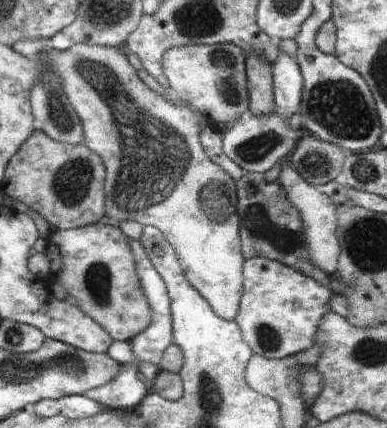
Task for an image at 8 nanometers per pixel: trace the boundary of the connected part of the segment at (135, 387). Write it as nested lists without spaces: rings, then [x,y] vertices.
[[[135,363],[121,364],[119,376],[110,384],[104,384],[85,393],[87,398],[100,402],[104,409],[134,410],[134,407],[146,399],[146,385],[136,375]]]

